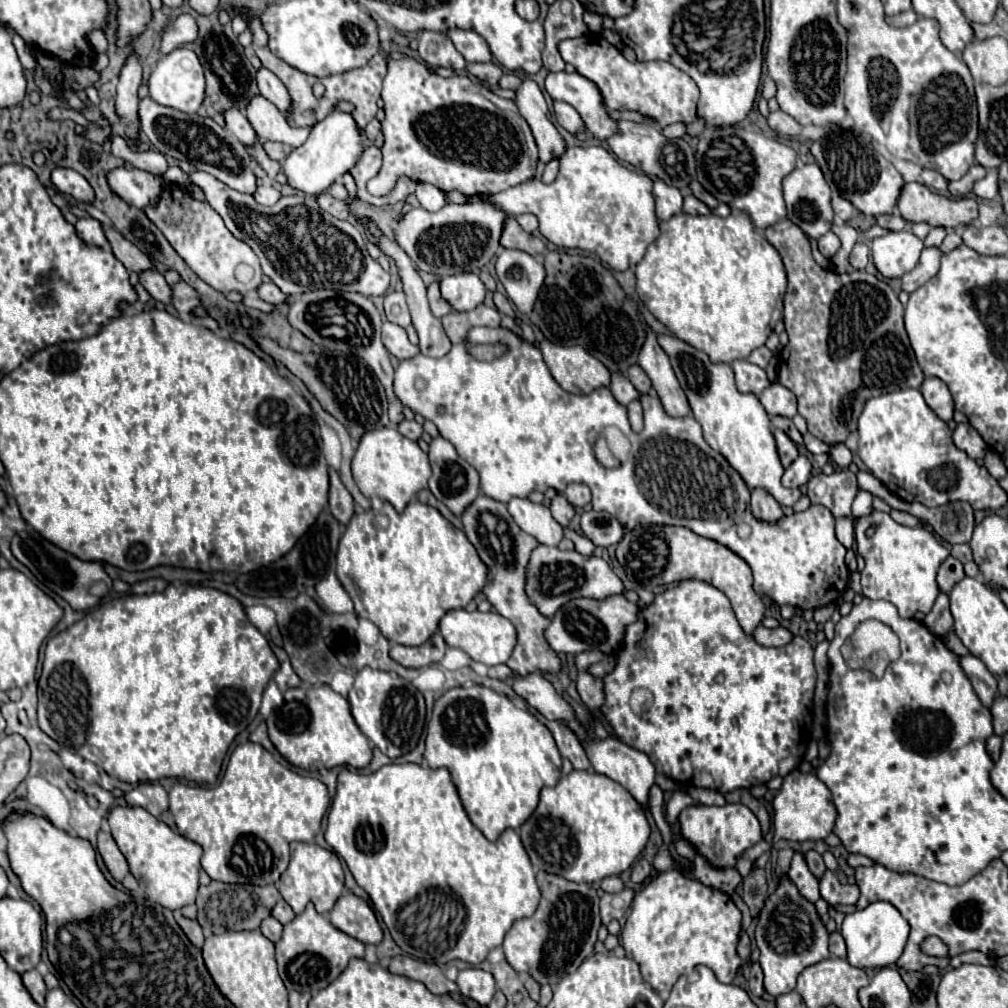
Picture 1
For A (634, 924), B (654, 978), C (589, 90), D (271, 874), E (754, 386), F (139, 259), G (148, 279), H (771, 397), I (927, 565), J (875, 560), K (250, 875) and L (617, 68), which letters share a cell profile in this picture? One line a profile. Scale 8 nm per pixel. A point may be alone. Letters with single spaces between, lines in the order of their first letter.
A B
C
D K
E
F
G
H
I J
L

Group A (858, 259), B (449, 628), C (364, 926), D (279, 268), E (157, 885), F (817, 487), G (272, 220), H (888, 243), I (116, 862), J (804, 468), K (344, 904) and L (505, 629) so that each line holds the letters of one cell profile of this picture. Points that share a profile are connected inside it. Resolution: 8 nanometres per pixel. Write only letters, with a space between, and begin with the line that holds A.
A
B L
C K
D G
E
F
H
I
J

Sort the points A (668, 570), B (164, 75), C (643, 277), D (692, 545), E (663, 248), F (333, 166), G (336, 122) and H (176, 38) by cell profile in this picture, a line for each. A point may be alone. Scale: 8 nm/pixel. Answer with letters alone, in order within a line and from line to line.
A D
B
C E
F G
H

